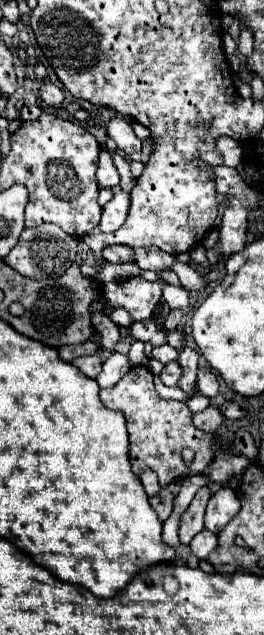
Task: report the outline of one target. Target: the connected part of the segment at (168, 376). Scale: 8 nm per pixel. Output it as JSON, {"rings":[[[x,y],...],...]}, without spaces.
{"rings":[[[172,361],[172,363],[166,365],[166,369],[160,373],[160,377],[162,377],[164,385],[168,385],[168,387],[178,387],[180,377],[182,377],[182,367],[178,365],[178,361]]]}

